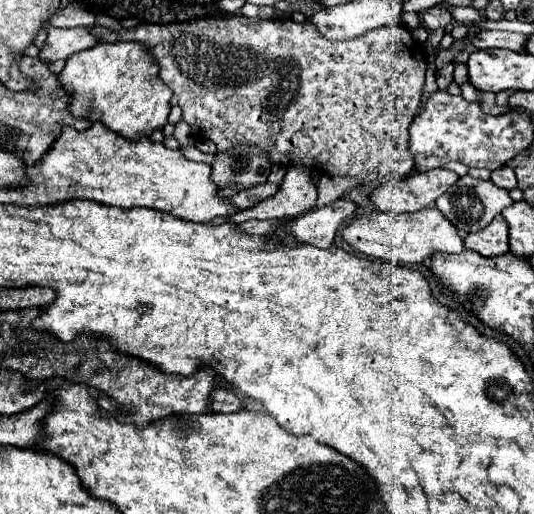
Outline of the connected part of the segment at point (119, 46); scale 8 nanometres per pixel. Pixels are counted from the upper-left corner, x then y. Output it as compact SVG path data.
M137 42L97 44L71 56L59 74L63 90L71 94L71 114L75 118L89 118L103 122L113 132L127 140L151 136L167 124L169 100L173 92L159 80L155 60L149 50Z

